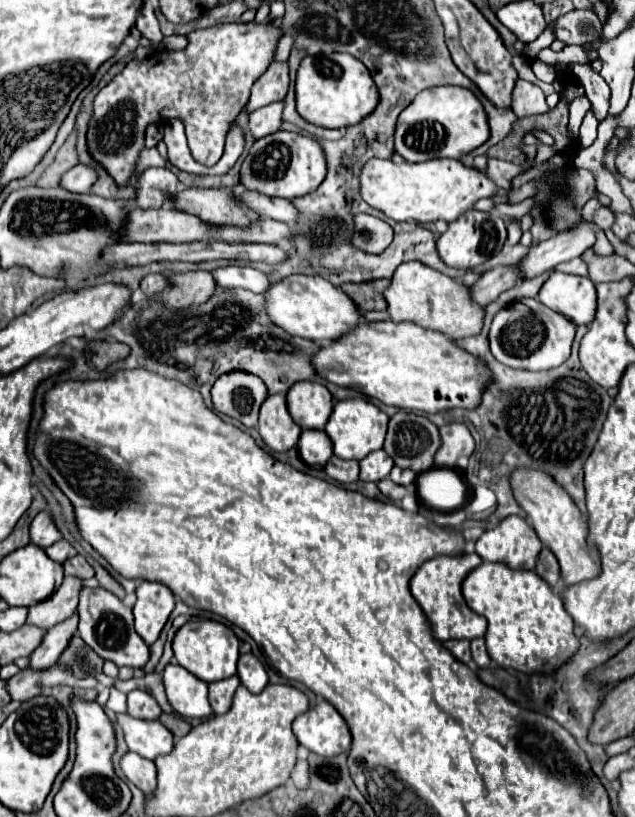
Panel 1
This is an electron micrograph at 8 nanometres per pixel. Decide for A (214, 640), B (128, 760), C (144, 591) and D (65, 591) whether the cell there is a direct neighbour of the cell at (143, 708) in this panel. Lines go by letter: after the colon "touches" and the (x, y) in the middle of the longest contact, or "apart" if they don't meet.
A: apart
B: apart
C: apart
D: apart

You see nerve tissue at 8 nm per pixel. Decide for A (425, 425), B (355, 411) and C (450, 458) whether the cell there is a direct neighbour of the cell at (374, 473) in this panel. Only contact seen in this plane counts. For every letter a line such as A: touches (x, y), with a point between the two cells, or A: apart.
A: touches (389, 456)
B: touches (370, 453)
C: apart

